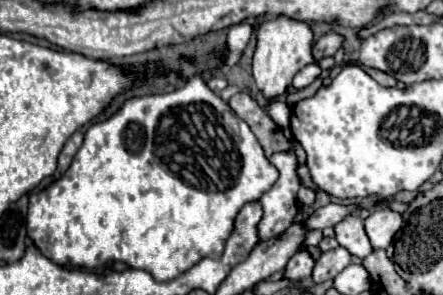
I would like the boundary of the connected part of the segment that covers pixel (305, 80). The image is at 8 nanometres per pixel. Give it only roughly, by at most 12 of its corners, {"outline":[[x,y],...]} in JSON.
{"outline":[[317,64],[301,68],[293,78],[293,88],[309,86],[319,74]]}

